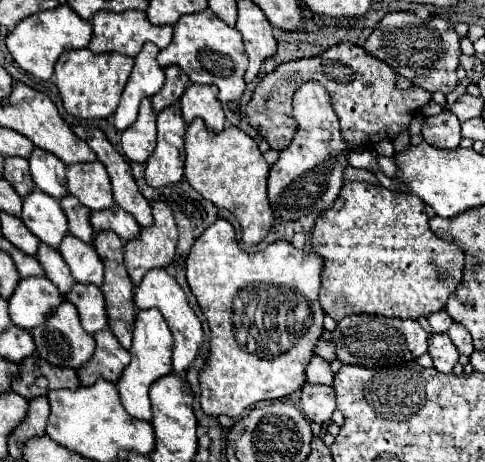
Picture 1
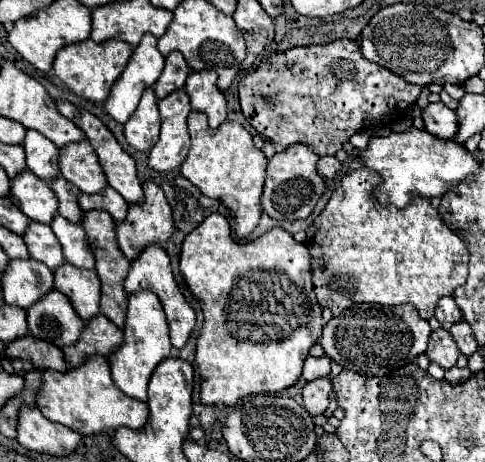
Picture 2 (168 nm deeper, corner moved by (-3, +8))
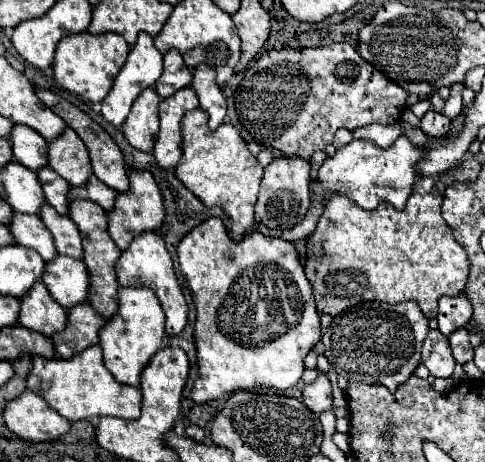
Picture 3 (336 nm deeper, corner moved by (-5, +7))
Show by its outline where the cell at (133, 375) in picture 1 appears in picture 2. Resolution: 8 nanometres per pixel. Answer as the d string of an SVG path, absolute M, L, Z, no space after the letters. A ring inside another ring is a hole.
M149 290L129 294L127 318L125 318L125 326L123 326L123 342L107 358L111 364L111 376L113 376L115 386L121 388L127 396L145 402L147 400L147 382L151 378L151 372L155 370L157 362L161 362L169 356L171 356L169 328L167 328L165 312L163 312L159 298Z

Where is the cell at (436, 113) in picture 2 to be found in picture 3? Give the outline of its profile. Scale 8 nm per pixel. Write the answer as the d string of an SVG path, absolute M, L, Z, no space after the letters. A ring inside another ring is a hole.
M429 109L425 113L425 117L421 119L421 129L433 137L443 137L447 133L449 125L451 125L451 119L435 109Z

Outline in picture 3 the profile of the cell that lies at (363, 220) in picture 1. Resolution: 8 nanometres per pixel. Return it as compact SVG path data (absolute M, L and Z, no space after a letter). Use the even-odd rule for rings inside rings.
M423 177L415 185L415 191L411 193L409 203L403 211L397 211L393 205L379 205L375 211L365 211L347 195L335 193L327 203L315 231L307 237L305 275L313 285L317 311L335 317L359 301L403 303L411 299L419 303L427 319L433 319L437 315L439 297L463 293L469 275L469 259L441 217L441 203L443 197L435 187L433 177Z

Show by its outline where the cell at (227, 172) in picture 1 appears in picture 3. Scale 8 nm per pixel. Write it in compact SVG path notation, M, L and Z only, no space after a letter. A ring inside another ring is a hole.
M203 109L189 111L183 117L183 157L175 167L175 175L207 207L213 207L213 203L221 203L221 209L233 221L235 241L241 241L253 227L253 207L257 203L263 167L259 165L257 157L249 153L247 143L233 125L225 123L219 125L217 131L211 131L207 127L207 113L203 113Z

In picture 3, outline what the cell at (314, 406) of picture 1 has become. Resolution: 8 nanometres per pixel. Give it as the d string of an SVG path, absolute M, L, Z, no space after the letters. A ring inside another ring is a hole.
M319 375L313 383L305 385L303 389L303 403L313 411L313 413L323 413L331 407L331 381L327 375Z

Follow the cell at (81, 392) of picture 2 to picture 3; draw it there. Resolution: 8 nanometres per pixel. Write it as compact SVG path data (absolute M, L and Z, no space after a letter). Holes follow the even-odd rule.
M99 345L85 349L73 359L43 359L33 357L33 369L27 377L27 387L47 401L67 421L87 421L93 417L121 417L137 419L141 415L141 391L131 385L121 385L103 365L103 351Z

